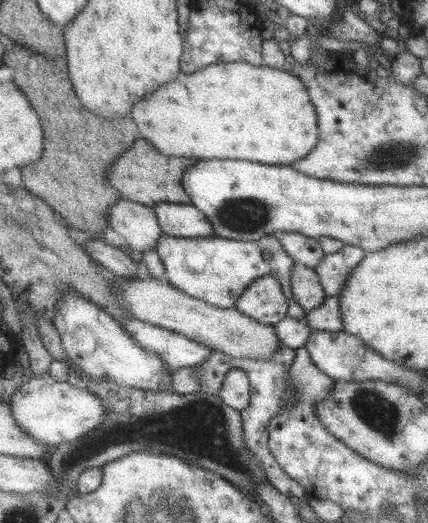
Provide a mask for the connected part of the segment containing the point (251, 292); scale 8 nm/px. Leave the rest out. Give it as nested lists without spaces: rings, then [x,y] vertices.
[[[264,276],[252,281],[240,293],[234,308],[263,325],[276,324],[286,314],[286,299],[280,283]]]

